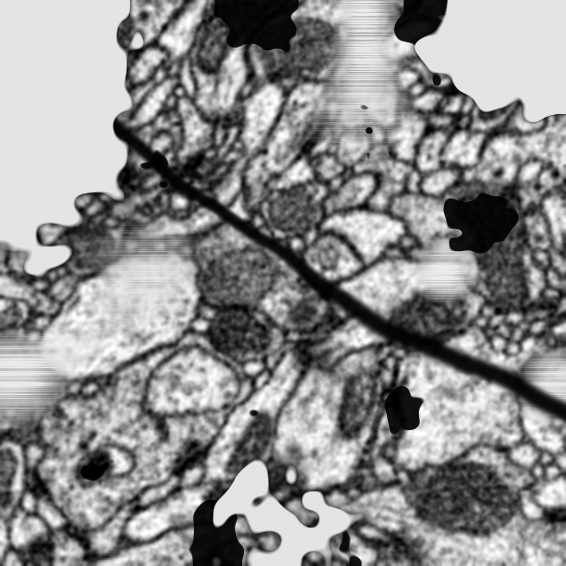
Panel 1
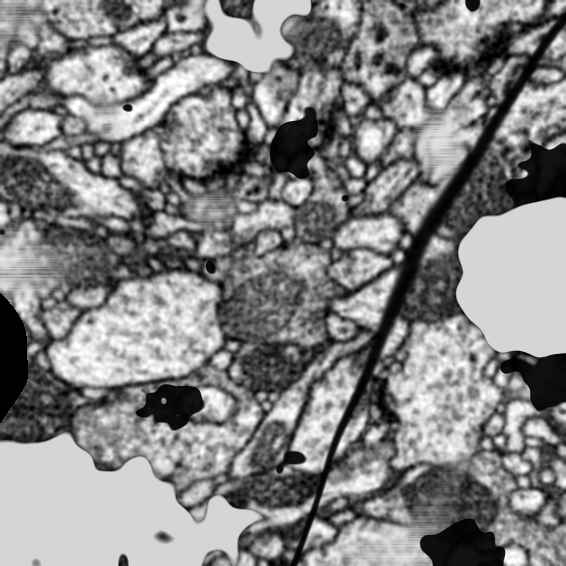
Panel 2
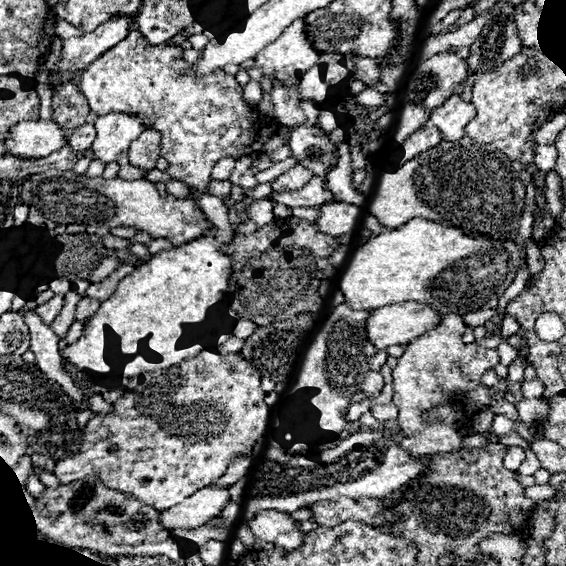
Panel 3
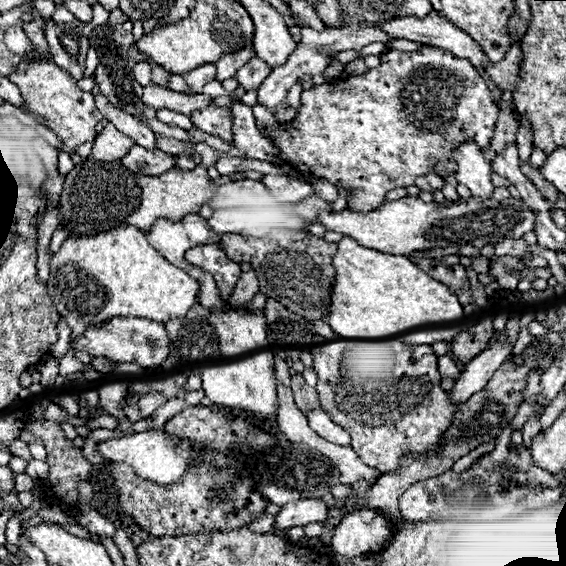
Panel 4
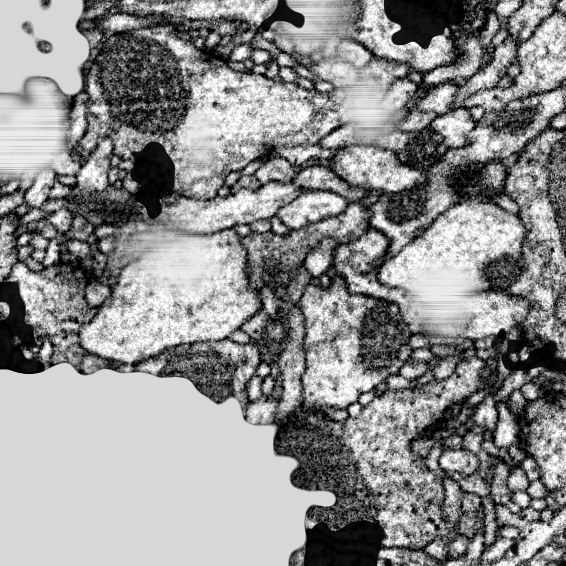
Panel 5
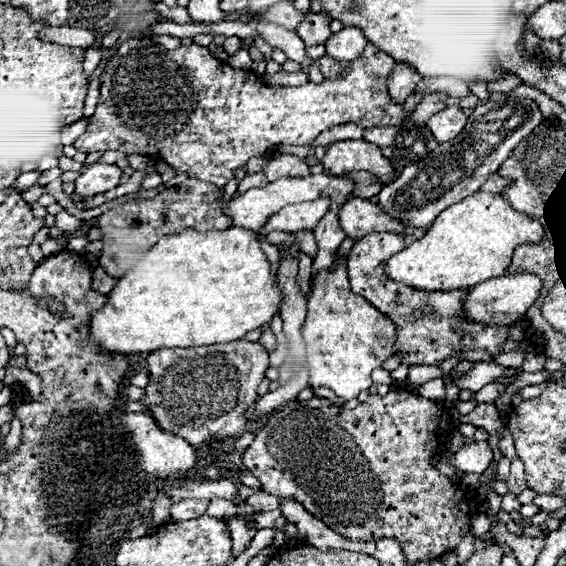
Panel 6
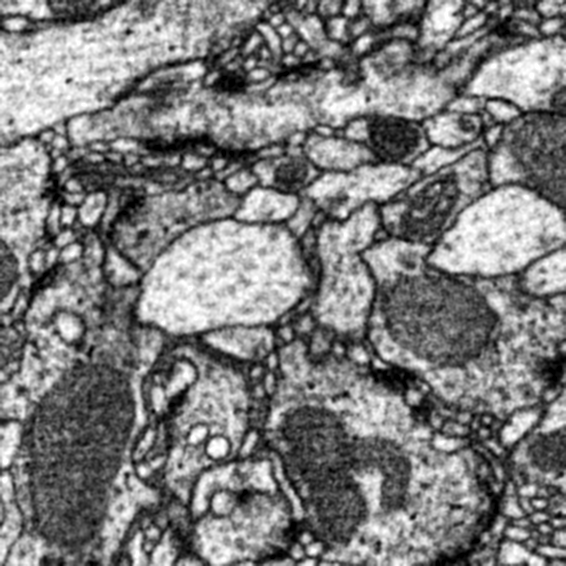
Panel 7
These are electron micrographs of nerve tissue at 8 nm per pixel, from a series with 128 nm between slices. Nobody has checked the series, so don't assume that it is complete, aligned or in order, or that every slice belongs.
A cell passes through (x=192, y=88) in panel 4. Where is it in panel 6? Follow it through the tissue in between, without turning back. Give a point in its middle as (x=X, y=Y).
(x=349, y=44)

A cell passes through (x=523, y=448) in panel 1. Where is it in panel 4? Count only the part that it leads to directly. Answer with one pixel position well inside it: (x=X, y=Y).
(x=19, y=449)

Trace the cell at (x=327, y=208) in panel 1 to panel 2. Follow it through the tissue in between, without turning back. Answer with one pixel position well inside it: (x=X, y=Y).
(x=387, y=188)

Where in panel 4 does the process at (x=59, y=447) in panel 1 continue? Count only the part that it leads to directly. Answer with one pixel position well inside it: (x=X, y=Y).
(x=390, y=399)

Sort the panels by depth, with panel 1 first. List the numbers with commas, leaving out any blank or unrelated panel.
1, 2, 3, 4, 5, 6, 7

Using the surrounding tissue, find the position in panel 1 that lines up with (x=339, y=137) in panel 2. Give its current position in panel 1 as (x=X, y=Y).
(x=327, y=133)

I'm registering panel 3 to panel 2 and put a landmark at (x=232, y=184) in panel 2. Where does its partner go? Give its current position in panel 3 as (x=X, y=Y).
(x=226, y=166)

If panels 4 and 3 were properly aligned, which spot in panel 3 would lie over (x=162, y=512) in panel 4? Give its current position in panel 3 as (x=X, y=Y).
(x=381, y=519)

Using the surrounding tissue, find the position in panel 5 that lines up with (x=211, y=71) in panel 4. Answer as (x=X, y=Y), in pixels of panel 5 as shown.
(x=350, y=55)

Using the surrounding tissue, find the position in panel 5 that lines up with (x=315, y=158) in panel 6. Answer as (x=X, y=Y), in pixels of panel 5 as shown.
(x=310, y=158)

